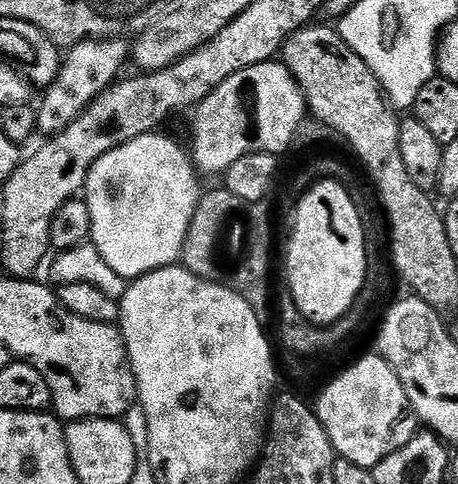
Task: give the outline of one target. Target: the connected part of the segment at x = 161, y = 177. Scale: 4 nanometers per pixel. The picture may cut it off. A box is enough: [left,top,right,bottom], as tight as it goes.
[82,132,202,280]

